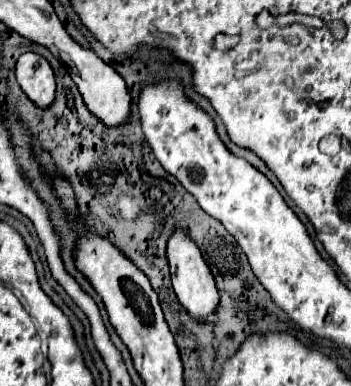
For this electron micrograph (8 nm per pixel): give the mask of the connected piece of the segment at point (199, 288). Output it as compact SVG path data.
M174 229L170 239L168 239L168 247L166 247L166 255L168 255L168 263L170 263L170 275L172 275L172 287L176 291L178 301L188 309L188 313L196 319L206 319L210 313L216 311L218 307L218 289L216 283L212 279L212 273L208 269L208 265L202 259L200 249L196 247L196 243L192 243L192 239L182 231L182 229Z

